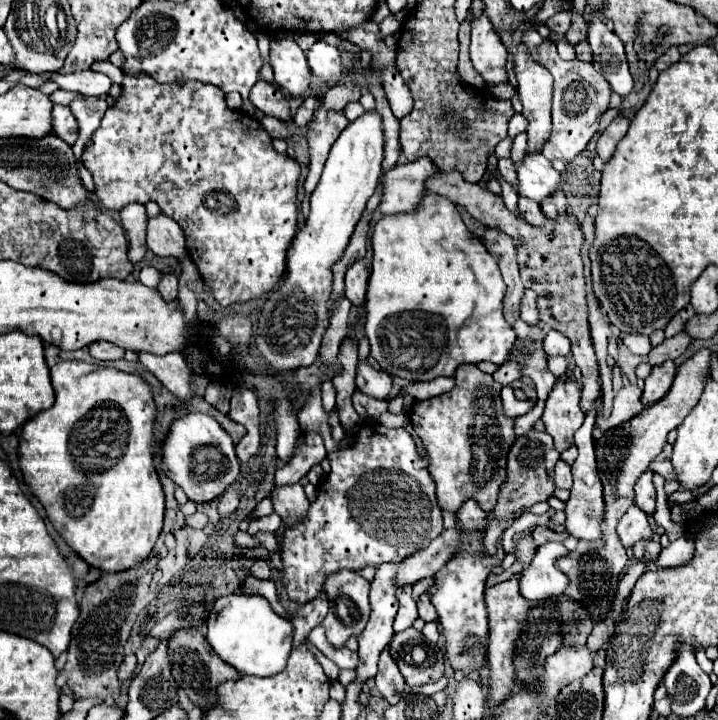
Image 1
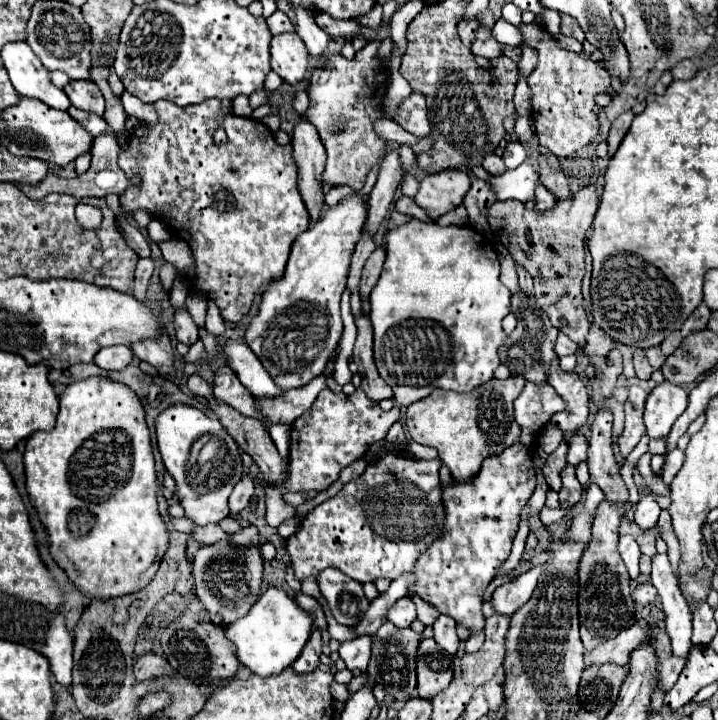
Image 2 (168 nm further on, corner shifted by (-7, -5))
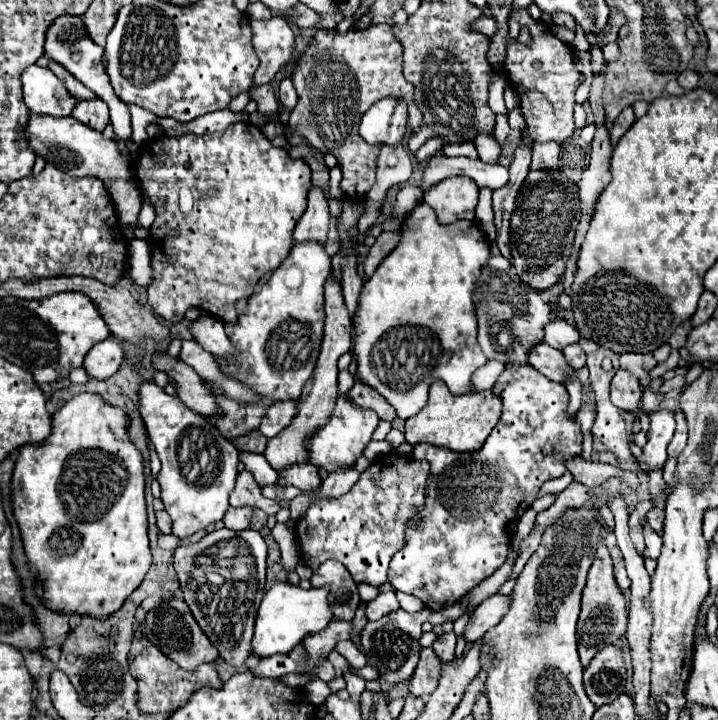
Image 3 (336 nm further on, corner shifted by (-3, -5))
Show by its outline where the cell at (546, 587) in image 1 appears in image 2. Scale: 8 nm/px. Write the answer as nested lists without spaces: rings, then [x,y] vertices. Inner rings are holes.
[[[539,565],[531,571],[525,571],[515,581],[509,581],[509,583],[497,587],[491,597],[491,605],[493,605],[495,613],[513,615],[517,611],[517,607],[525,605],[525,601],[529,601],[529,597],[533,595],[543,571],[545,571],[545,565]]]

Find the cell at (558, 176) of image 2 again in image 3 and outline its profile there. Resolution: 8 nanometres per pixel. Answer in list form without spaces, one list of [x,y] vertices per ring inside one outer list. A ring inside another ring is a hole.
[[[551,141],[551,143],[535,143],[533,145],[533,159],[529,169],[531,171],[545,171],[545,169],[559,169],[559,151],[561,147]]]

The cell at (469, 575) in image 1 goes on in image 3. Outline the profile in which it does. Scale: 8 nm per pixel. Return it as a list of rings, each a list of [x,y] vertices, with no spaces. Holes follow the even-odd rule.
[[[507,365],[495,383],[495,391],[503,399],[503,413],[483,449],[475,451],[473,455],[457,455],[449,449],[425,443],[419,443],[413,449],[415,459],[425,459],[431,463],[425,495],[427,499],[421,511],[419,527],[409,529],[405,547],[393,555],[389,583],[395,591],[419,597],[431,611],[451,607],[503,565],[511,543],[507,523],[531,507],[545,481],[565,473],[565,461],[569,457],[577,457],[581,453],[579,427],[575,425],[573,417],[567,415],[569,395],[565,385],[549,381],[531,365]]]

